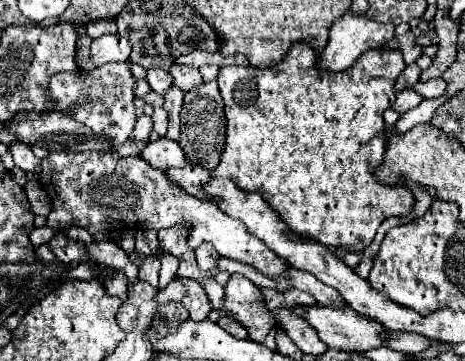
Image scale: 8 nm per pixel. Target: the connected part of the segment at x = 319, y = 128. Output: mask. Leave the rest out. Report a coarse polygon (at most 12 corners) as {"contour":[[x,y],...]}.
{"contour":[[299,41],[223,67],[211,175],[295,233],[365,251],[411,189],[375,177],[405,69]]}

